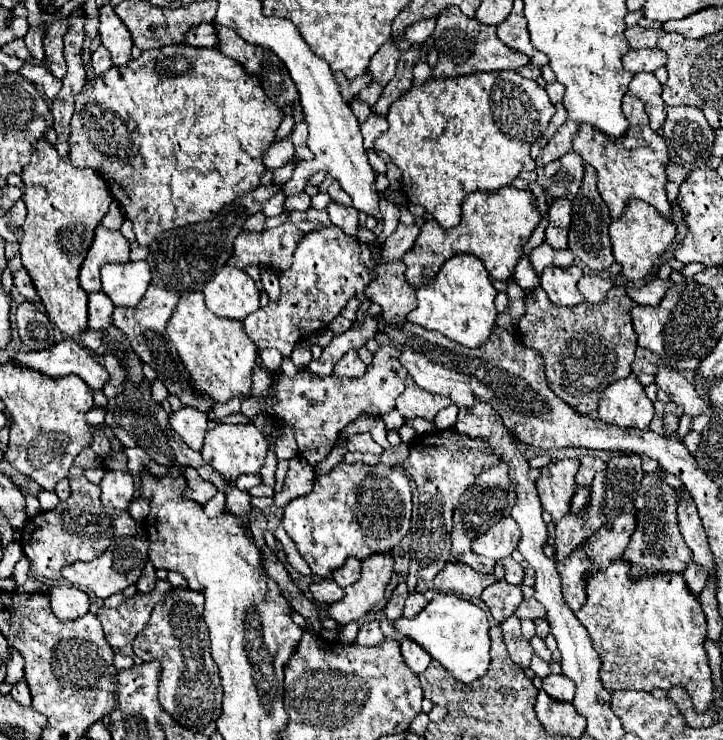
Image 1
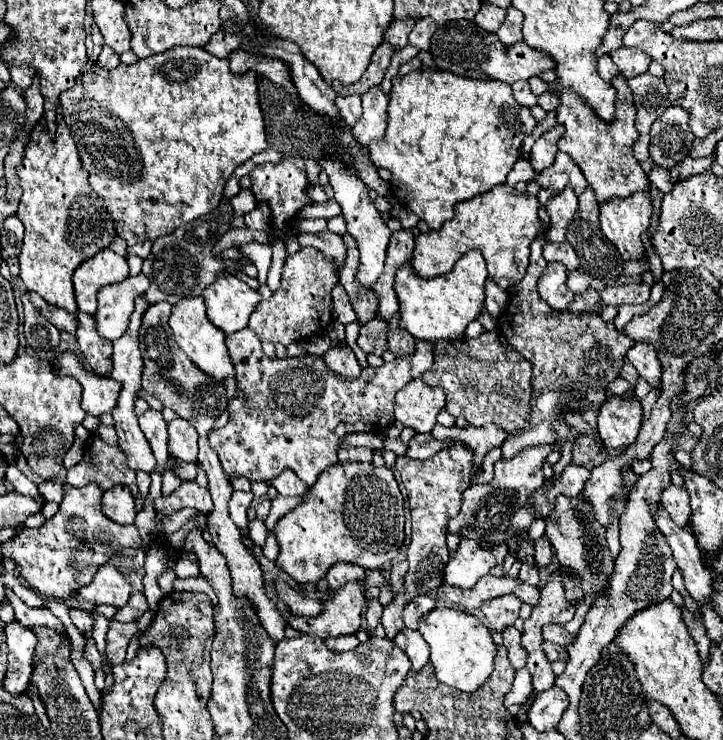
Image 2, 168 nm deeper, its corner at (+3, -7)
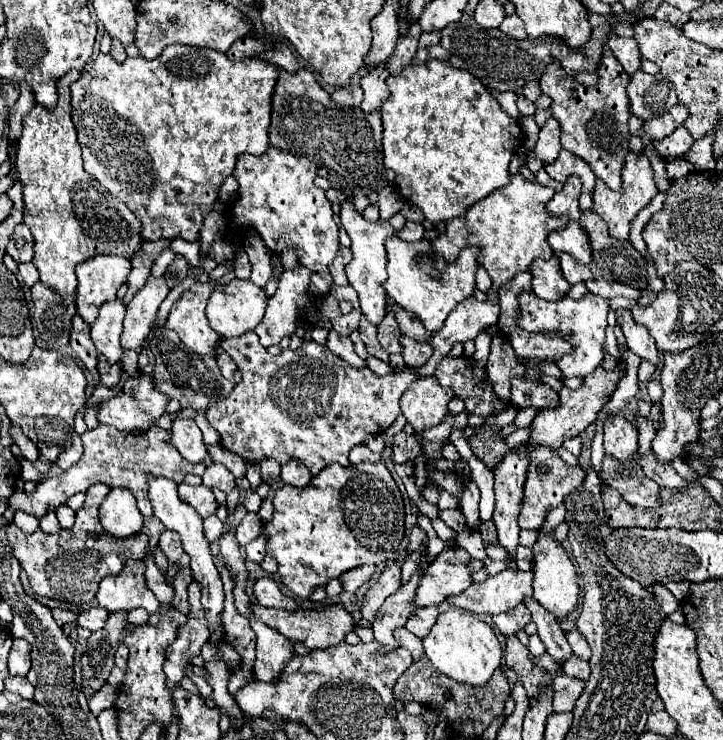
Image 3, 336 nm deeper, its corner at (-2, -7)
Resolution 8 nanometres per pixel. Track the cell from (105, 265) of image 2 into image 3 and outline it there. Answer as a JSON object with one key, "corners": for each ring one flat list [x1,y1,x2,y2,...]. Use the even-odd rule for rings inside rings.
{"corners":[[97,255,77,267,77,313,85,323,97,319,101,303,113,301,117,289,127,281,131,263,115,255]]}

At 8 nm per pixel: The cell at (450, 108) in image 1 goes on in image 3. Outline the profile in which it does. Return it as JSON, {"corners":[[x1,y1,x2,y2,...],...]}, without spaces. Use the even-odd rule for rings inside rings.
{"corners":[[441,59,409,65,399,75,387,77,391,97,383,101,379,113,383,119,385,167,395,171,395,185,409,203,417,205,433,223,463,217,467,209,509,181,509,161,517,143,523,143,519,123,505,115,495,97,469,71,457,69]]}

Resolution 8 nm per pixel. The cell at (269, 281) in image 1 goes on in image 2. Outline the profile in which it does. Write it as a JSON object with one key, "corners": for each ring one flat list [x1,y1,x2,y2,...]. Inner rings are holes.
{"corners":[[248,243,248,245,242,245,240,247,242,255,246,255,258,269,258,283,260,285,266,285,266,273,268,273,268,267,270,267,270,261,272,261,272,249,270,245,260,245,260,243]]}

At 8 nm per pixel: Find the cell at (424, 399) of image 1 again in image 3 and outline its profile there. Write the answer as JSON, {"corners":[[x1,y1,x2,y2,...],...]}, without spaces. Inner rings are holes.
{"corners":[[423,377,409,385,401,395,401,411,417,433,431,429,449,413,447,403,453,393,437,383,437,377]]}

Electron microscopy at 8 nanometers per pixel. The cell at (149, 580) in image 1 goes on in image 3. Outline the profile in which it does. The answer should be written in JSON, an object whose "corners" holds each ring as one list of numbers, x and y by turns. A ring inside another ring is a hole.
{"corners":[[109,615,105,627,101,631,91,633,87,639,85,653,81,657,81,691,87,699,91,699,101,687,107,683,107,677,113,669,113,655,119,645,119,637,125,627,125,615]]}

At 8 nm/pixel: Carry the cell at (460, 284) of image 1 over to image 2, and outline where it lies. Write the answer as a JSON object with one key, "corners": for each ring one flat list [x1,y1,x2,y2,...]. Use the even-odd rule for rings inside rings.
{"corners":[[472,249,464,253,452,267,450,273,434,277,434,279,420,279,414,275,410,265,404,265,396,271,394,289,400,301,400,327,404,327,414,339,434,341,434,339,464,339,466,327,478,319,486,309,486,295,484,295,484,281,486,281,486,263,480,251]]}

